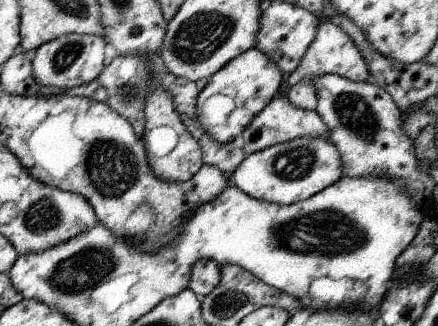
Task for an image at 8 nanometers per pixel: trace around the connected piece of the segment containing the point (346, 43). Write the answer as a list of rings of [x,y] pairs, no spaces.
[[[331,21],[321,23],[321,27],[317,29],[317,37],[313,37],[313,45],[309,45],[309,51],[305,53],[301,65],[297,65],[295,71],[291,71],[285,81],[289,87],[293,87],[293,83],[299,83],[301,79],[313,79],[313,77],[323,77],[323,75],[339,75],[353,83],[369,81],[369,67],[365,65],[361,51],[357,51],[357,45],[353,43],[353,39],[339,25]]]

